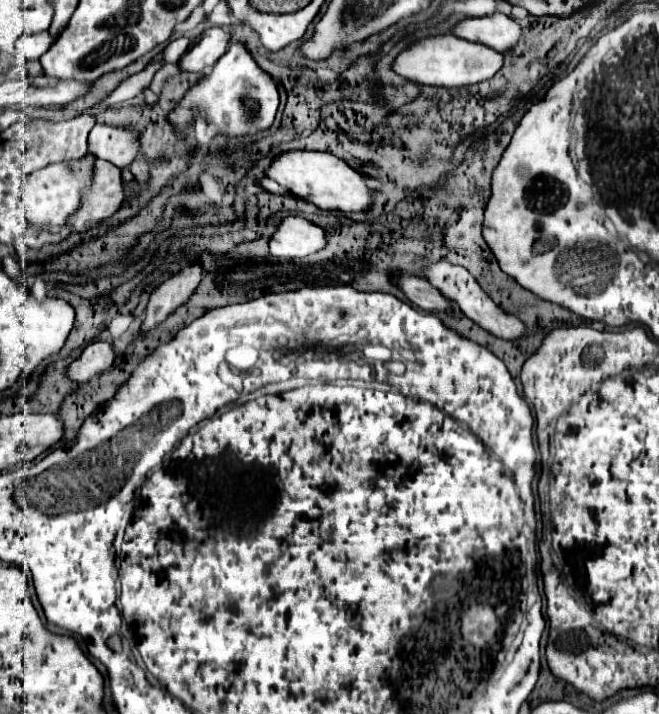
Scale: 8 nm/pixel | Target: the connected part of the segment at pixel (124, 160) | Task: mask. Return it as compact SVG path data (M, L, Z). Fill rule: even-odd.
M95 124L89 132L89 152L101 160L113 162L117 168L125 168L139 152L137 134L133 130L121 130L121 126Z

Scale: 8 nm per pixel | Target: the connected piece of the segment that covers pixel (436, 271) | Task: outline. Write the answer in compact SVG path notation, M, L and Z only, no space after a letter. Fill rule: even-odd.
M437 262L437 264L433 264L433 266L429 266L429 268L425 270L425 278L427 278L435 288L439 288L441 294L445 294L445 298L453 300L453 302L463 310L465 316L469 316L473 322L477 322L483 330L491 332L493 336L503 338L503 340L519 340L519 338L525 336L525 324L523 324L517 316L503 312L503 310L481 290L481 286L475 282L475 278L473 278L465 268L453 266L453 264L447 264L447 262Z

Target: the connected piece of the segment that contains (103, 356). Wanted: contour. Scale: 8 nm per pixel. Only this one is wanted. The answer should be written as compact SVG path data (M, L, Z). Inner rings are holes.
M95 340L71 364L69 378L71 380L77 380L77 382L87 382L93 374L105 372L107 368L111 368L115 364L115 358L117 358L117 352L115 352L113 344Z

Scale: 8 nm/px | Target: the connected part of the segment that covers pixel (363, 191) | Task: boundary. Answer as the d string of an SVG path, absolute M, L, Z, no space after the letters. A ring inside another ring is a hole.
M293 150L285 152L267 170L267 178L273 178L281 186L289 188L291 194L313 202L321 210L337 210L337 212L369 212L373 208L371 188L365 182L365 176L353 170L341 158L329 152L309 152L309 150Z

